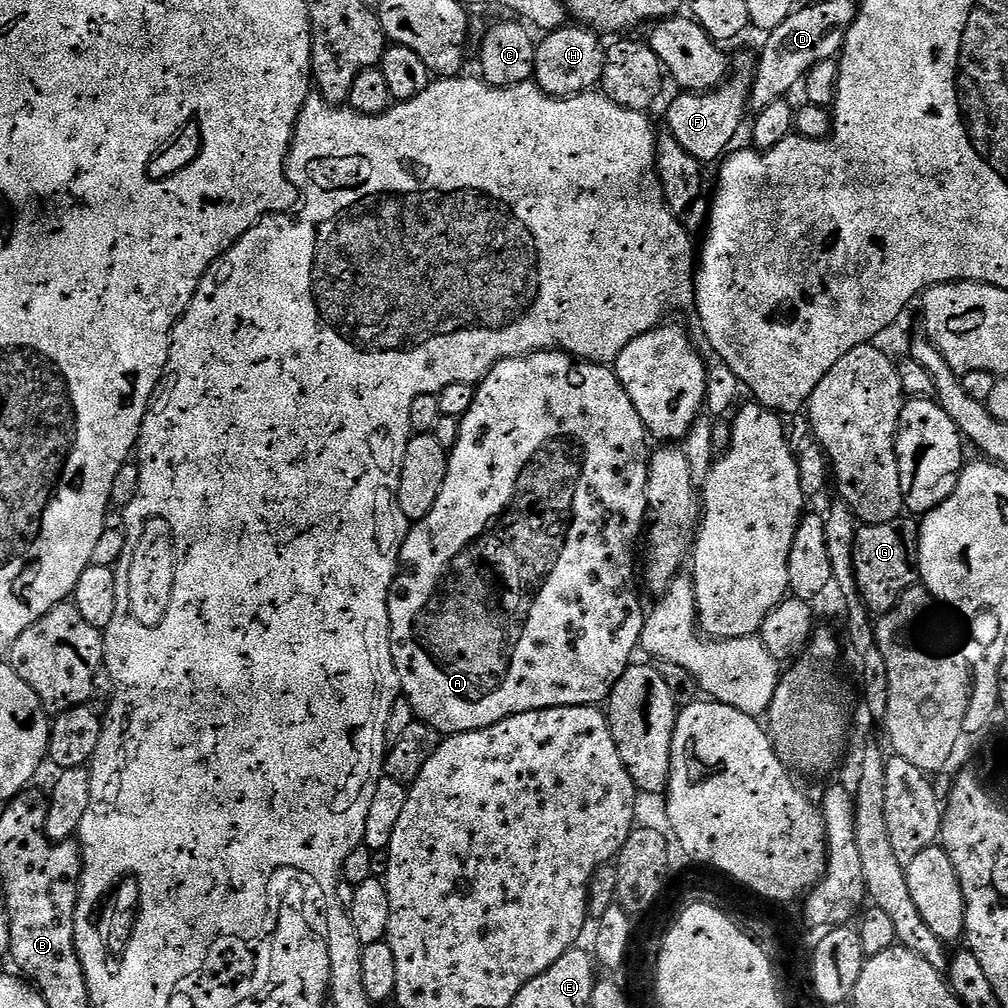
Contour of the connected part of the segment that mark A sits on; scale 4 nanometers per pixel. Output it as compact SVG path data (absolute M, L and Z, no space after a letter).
M549 350L546 352L532 352L529 356L515 356L498 362L486 374L486 378L475 385L473 405L466 410L464 416L459 417L460 429L456 435L456 445L448 454L448 469L446 482L442 482L442 490L438 494L438 502L426 514L426 518L415 521L409 527L408 536L400 548L400 567L396 573L396 581L388 592L388 641L392 644L392 661L396 667L396 676L400 680L400 692L408 699L412 712L421 724L428 724L435 732L451 734L453 732L469 732L482 730L486 726L494 726L494 722L502 722L514 714L526 714L543 708L565 708L566 706L600 706L607 701L613 686L622 678L622 674L633 663L635 652L640 648L640 635L644 629L646 608L640 605L640 596L636 593L638 584L638 564L636 568L636 543L641 543L642 533L648 520L648 466L650 463L650 437L644 429L642 418L638 418L638 410L634 410L634 402L630 402L630 394L618 382L615 371L603 364L593 364L591 360L582 360L568 355L567 352Z

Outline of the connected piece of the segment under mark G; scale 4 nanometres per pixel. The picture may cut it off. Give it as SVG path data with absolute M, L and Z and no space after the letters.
M891 520L885 524L864 524L857 527L853 544L853 570L857 578L857 588L865 606L872 614L889 612L900 603L905 592L914 584L914 540L900 522Z

